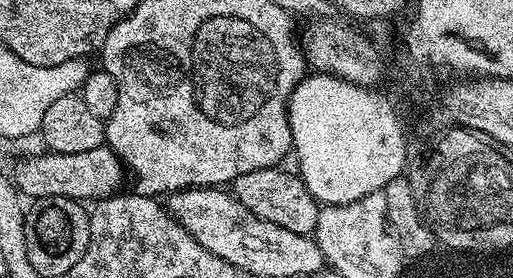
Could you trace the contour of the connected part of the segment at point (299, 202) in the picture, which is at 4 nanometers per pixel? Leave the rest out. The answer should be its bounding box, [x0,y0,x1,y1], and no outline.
[230,167,321,237]

